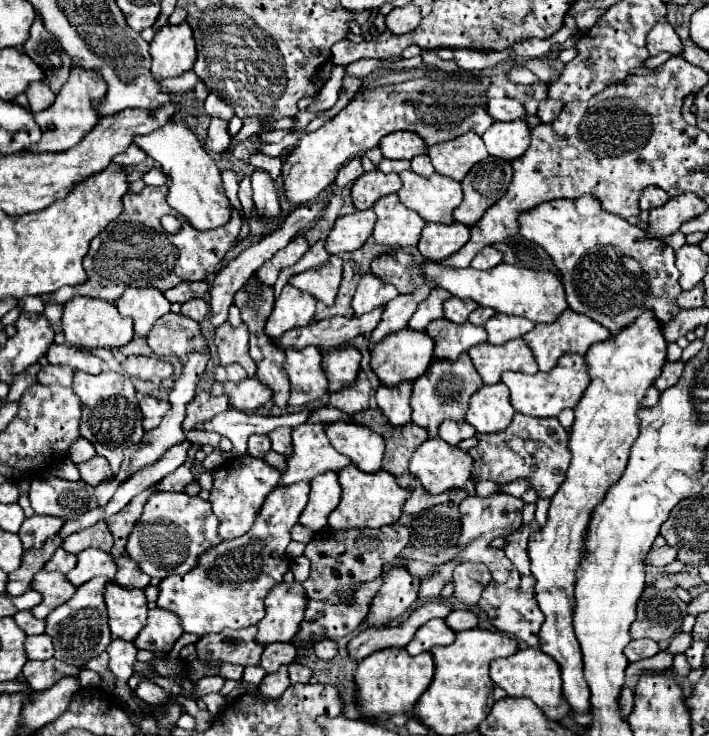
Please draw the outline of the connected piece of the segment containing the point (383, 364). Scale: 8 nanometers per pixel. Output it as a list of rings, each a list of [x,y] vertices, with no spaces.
[[[401,329],[399,333],[387,335],[383,341],[379,341],[377,347],[371,351],[371,369],[379,377],[381,385],[399,385],[403,381],[415,381],[421,377],[433,359],[433,343],[427,333],[415,333],[413,329]]]

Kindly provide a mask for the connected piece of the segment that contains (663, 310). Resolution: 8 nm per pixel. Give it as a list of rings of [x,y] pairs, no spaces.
[[[591,195],[577,199],[555,199],[531,209],[521,217],[521,235],[549,253],[561,275],[569,307],[575,313],[587,315],[589,319],[601,323],[611,331],[611,335],[617,335],[621,329],[629,327],[643,313],[643,309],[653,311],[661,327],[665,327],[679,313],[677,295],[683,289],[679,287],[679,271],[673,263],[675,251],[661,239],[649,239],[641,227],[629,225],[625,219],[601,211],[599,203]]]

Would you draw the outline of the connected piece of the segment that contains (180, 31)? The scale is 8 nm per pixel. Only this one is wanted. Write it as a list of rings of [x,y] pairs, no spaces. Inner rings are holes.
[[[187,23],[161,27],[151,41],[151,73],[155,81],[179,77],[195,63],[197,51],[193,31]]]

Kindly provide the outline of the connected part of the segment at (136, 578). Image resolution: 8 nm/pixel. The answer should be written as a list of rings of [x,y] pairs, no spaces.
[[[123,553],[121,557],[115,557],[113,561],[115,561],[115,565],[117,565],[115,583],[119,583],[119,585],[123,585],[123,587],[129,587],[129,589],[131,589],[131,587],[141,587],[141,589],[145,589],[145,587],[149,585],[149,579],[151,579],[151,577],[147,577],[147,573],[141,571],[139,563],[133,561],[127,553]]]

